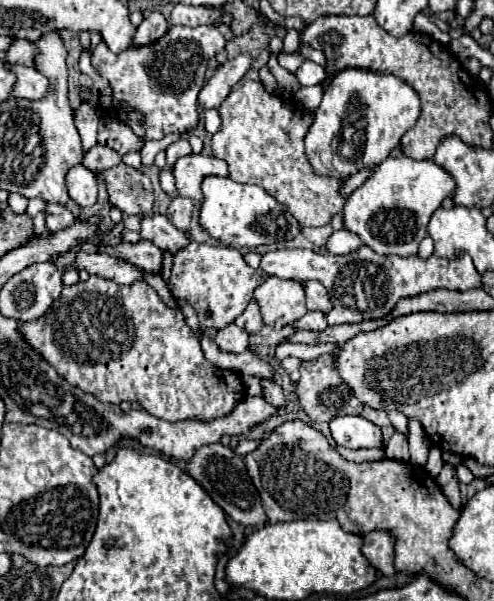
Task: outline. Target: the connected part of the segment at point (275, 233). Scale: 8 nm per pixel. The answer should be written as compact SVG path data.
M207 176L201 184L203 188L203 204L201 204L201 226L219 242L233 246L233 248L255 248L261 244L285 244L287 240L293 240L301 234L301 224L295 222L295 216L271 194L267 194L261 186L255 184L239 184L231 178L221 176Z

